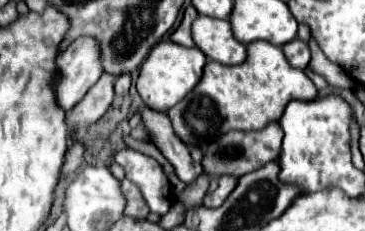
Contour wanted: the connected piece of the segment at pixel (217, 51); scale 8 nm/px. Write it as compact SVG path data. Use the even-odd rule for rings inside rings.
M213 17L193 21L193 41L209 57L223 65L239 65L247 59L247 47L233 37L231 23Z

